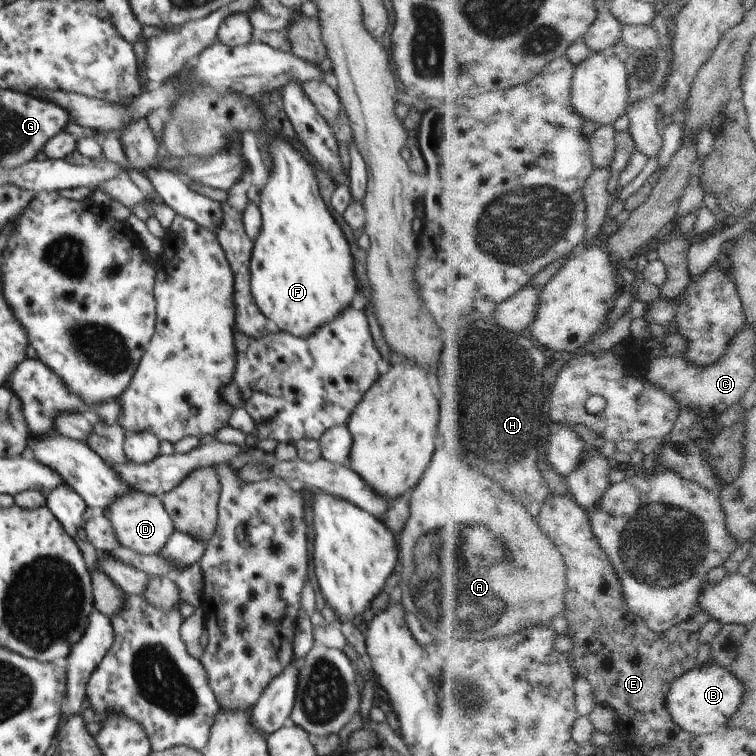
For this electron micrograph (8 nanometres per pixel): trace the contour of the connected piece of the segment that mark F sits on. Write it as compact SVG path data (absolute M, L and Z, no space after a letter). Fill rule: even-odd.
M274 136L268 142L268 152L272 156L272 172L266 186L258 192L262 226L260 234L253 241L250 290L261 313L272 320L280 331L296 338L308 338L320 326L336 320L340 312L348 308L348 304L355 305L362 301L359 284L354 280L356 272L350 244L320 195L315 168L284 139L282 136ZM354 294L358 296L358 302L352 302Z

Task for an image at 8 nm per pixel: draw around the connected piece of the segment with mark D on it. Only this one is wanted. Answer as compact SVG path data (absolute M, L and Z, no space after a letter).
M134 489L116 498L104 514L110 520L120 544L135 550L138 554L158 554L175 531L161 498Z

